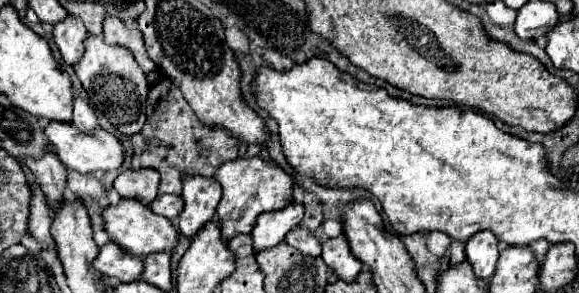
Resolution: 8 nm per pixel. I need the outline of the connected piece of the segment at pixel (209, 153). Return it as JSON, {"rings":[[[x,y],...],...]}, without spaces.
{"rings":[[[161,78],[159,84],[149,90],[147,122],[141,134],[147,140],[147,150],[141,156],[133,156],[133,168],[157,170],[161,174],[159,192],[181,194],[181,174],[213,176],[223,162],[237,158],[237,138],[227,134],[227,130],[205,126],[185,102],[181,90],[169,78]]]}

